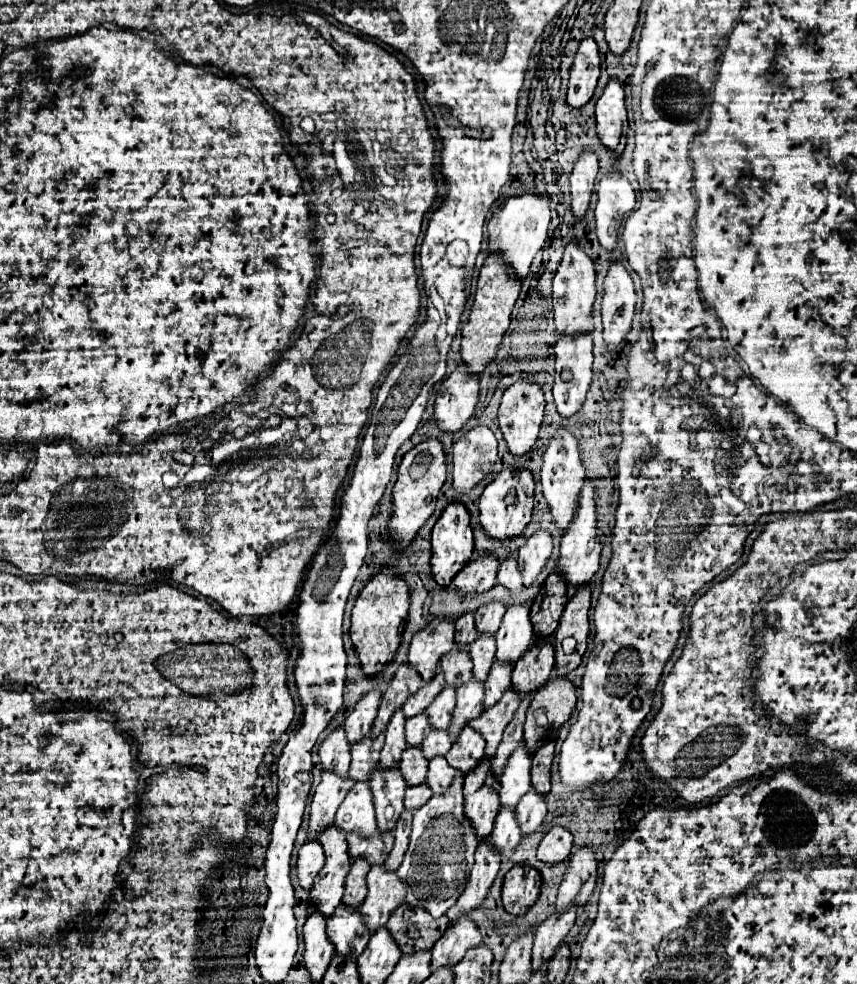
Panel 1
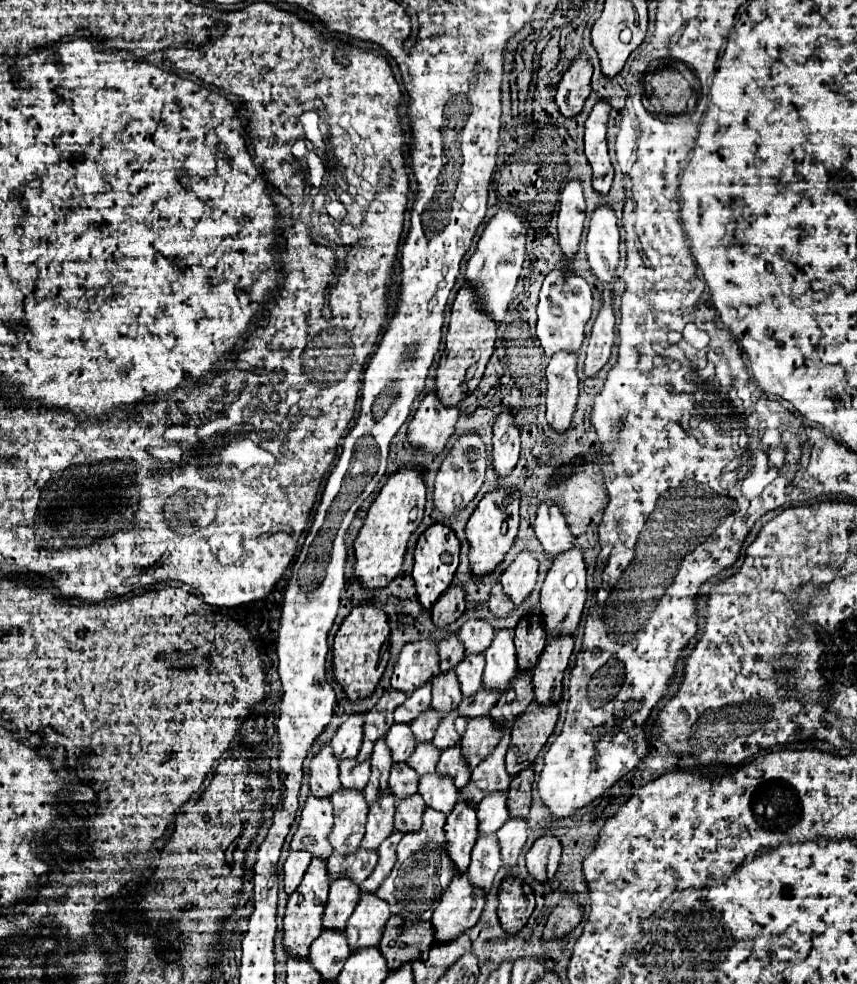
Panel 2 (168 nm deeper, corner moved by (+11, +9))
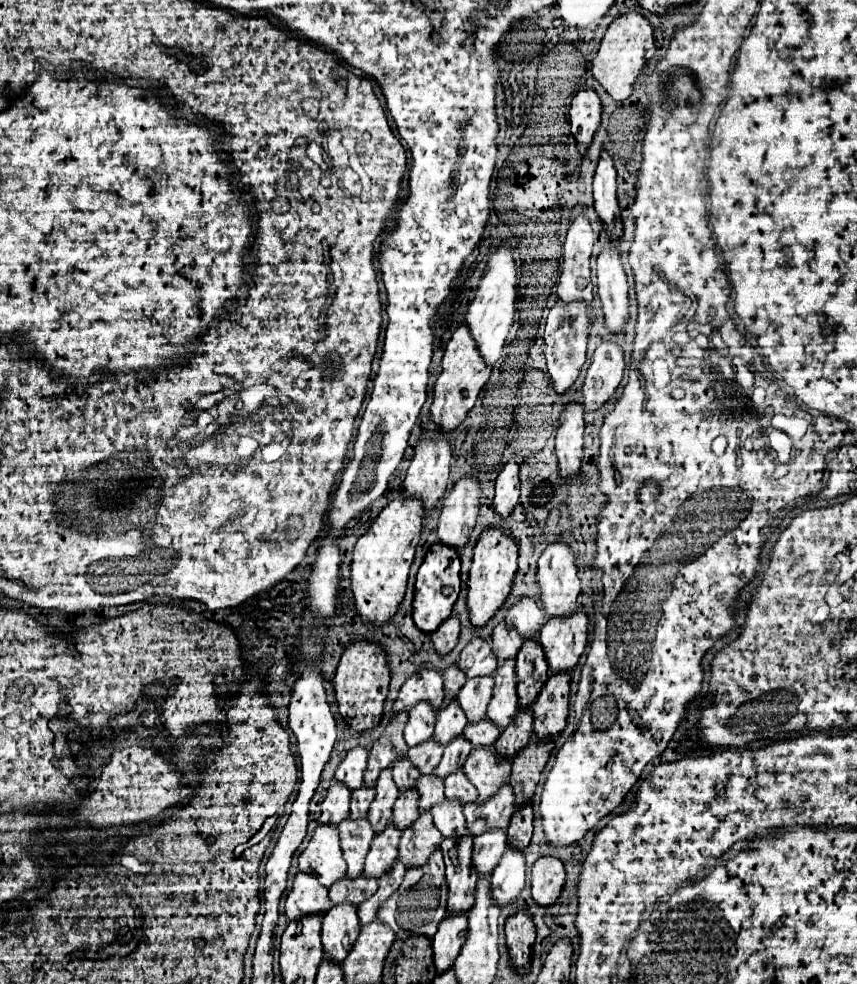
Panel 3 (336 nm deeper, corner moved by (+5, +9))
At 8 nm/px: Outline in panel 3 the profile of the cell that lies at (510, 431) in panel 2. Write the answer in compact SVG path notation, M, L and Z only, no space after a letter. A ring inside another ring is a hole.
M509 460L501 466L501 472L495 480L493 508L497 514L507 516L511 514L517 500L519 500L519 464L515 460Z

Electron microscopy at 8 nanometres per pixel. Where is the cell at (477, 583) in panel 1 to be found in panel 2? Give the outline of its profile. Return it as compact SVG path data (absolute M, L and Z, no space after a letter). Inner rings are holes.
M451 586L431 608L431 620L435 626L445 628L453 624L465 612L465 590L461 586Z

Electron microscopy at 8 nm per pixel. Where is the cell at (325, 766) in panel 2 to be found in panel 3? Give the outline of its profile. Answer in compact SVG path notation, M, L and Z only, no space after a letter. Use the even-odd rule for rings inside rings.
M331 780L327 796L321 804L319 822L339 824L341 818L347 818L349 816L349 798L351 798L349 788L339 780Z

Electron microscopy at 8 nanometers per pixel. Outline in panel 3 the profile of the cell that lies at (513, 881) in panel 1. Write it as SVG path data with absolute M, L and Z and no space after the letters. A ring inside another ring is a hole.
M527 908L507 918L505 936L507 936L507 948L513 962L517 962L517 966L529 966L531 946L535 942L535 924Z

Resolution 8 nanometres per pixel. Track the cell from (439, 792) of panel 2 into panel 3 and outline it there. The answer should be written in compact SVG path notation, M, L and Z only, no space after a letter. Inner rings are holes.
M457 798L451 800L451 802L439 802L439 804L435 804L431 808L431 816L433 816L433 822L441 830L443 836L461 838L461 834L467 832L463 808L461 808L461 802Z

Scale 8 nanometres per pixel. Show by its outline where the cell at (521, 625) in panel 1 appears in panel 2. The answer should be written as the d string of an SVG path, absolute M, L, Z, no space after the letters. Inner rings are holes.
M497 630L493 644L485 652L485 674L483 686L489 692L499 692L511 678L515 678L517 662L515 662L515 644L513 630Z

